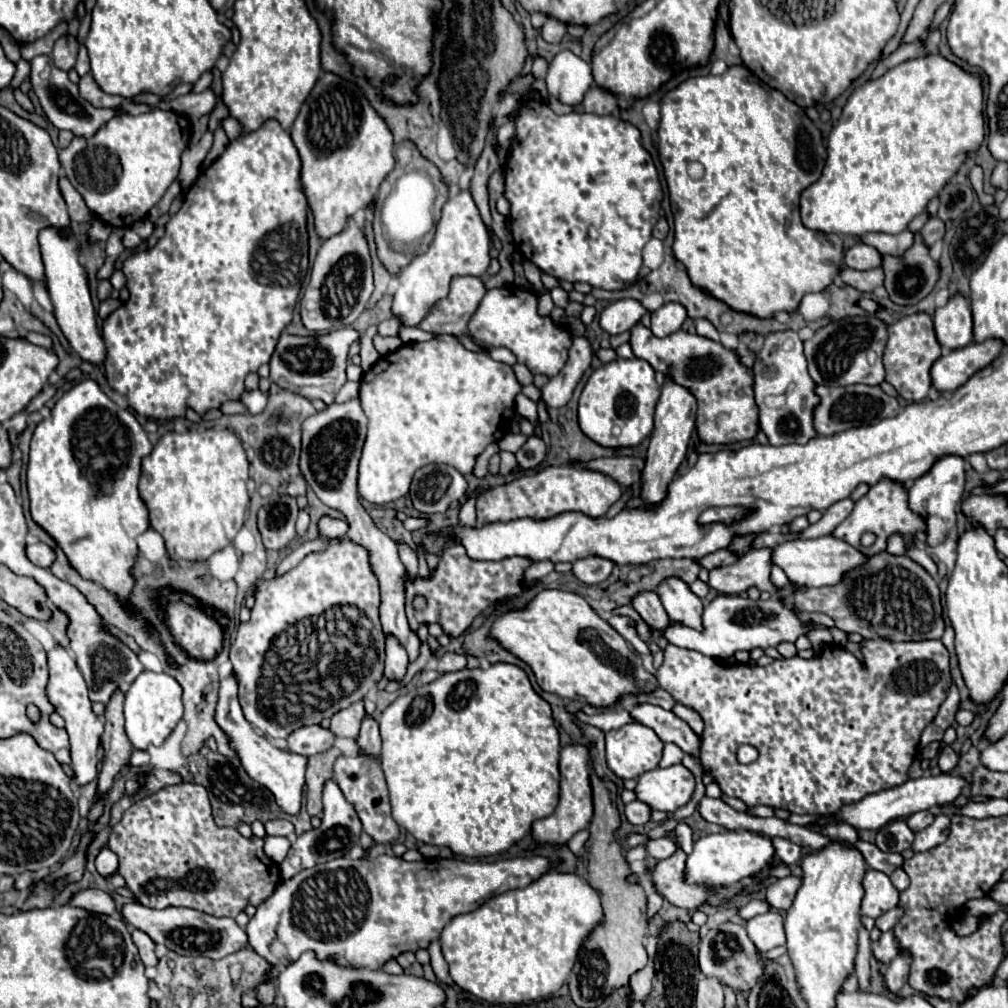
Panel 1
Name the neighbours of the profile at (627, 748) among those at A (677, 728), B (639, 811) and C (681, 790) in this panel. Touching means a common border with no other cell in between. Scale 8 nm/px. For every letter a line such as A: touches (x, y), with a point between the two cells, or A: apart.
A: touches (652, 730)
B: apart
C: touches (646, 771)

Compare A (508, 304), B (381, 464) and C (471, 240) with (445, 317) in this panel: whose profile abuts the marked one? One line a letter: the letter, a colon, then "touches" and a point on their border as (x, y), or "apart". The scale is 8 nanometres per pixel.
A: touches (474, 311)
B: touches (446, 333)
C: touches (447, 294)

